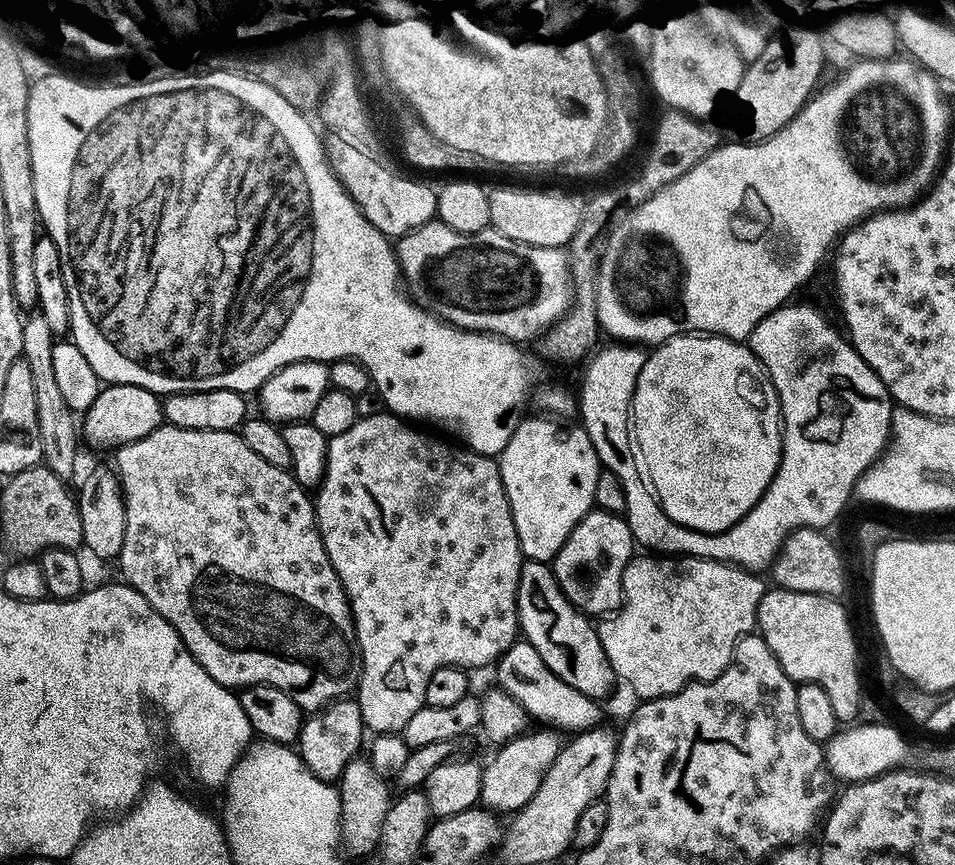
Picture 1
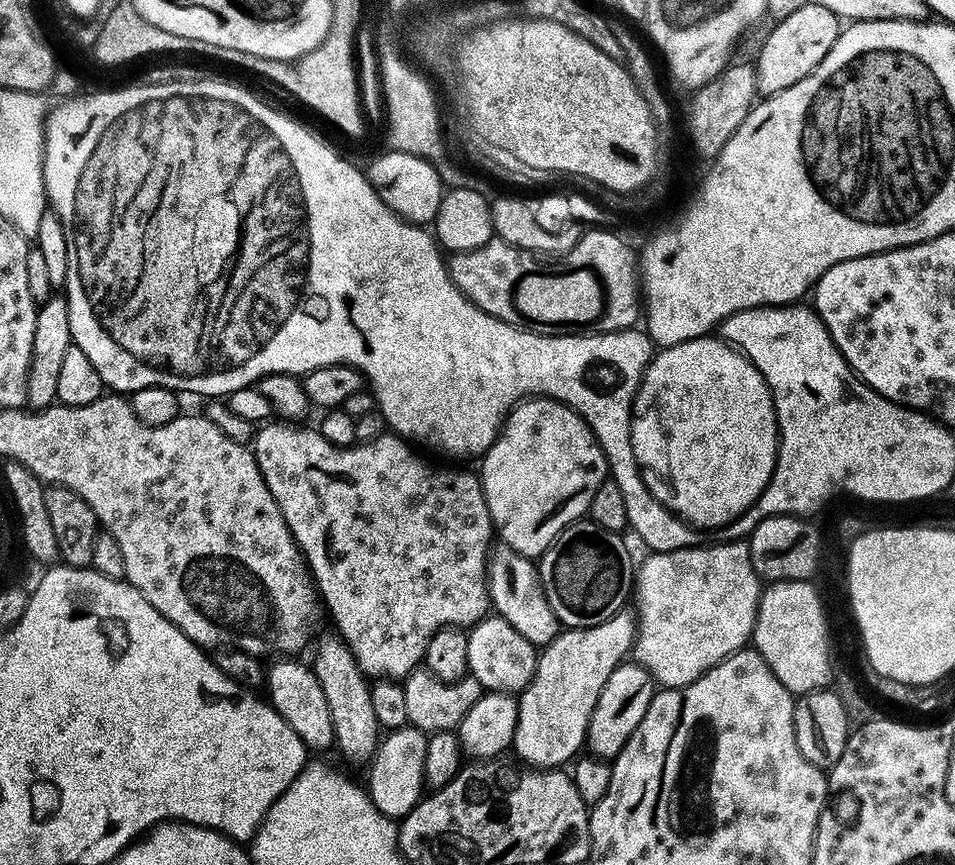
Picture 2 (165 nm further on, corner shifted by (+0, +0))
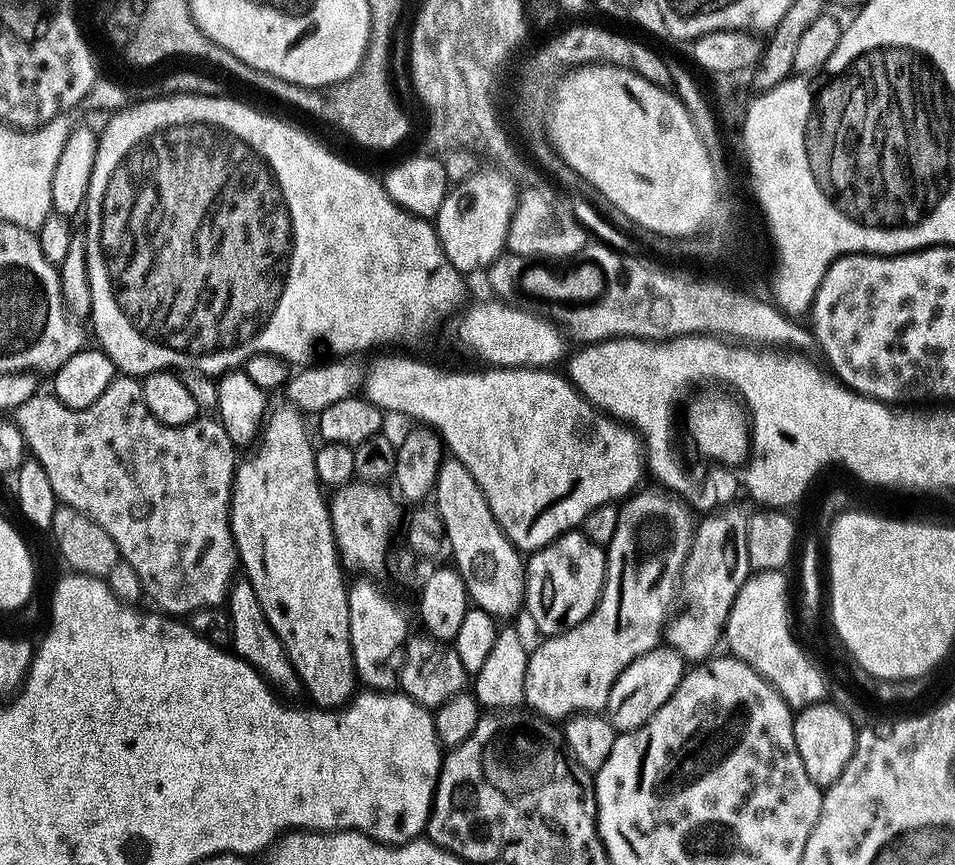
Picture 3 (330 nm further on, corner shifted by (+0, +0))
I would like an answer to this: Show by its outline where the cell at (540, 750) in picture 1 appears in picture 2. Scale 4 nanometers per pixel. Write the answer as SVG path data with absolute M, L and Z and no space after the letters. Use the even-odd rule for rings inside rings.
M621 610L598 626L561 631L539 649L533 678L518 696L518 726L512 739L514 752L525 765L560 768L585 747L588 720L594 714L598 694L612 671L625 663L635 640L635 615Z

